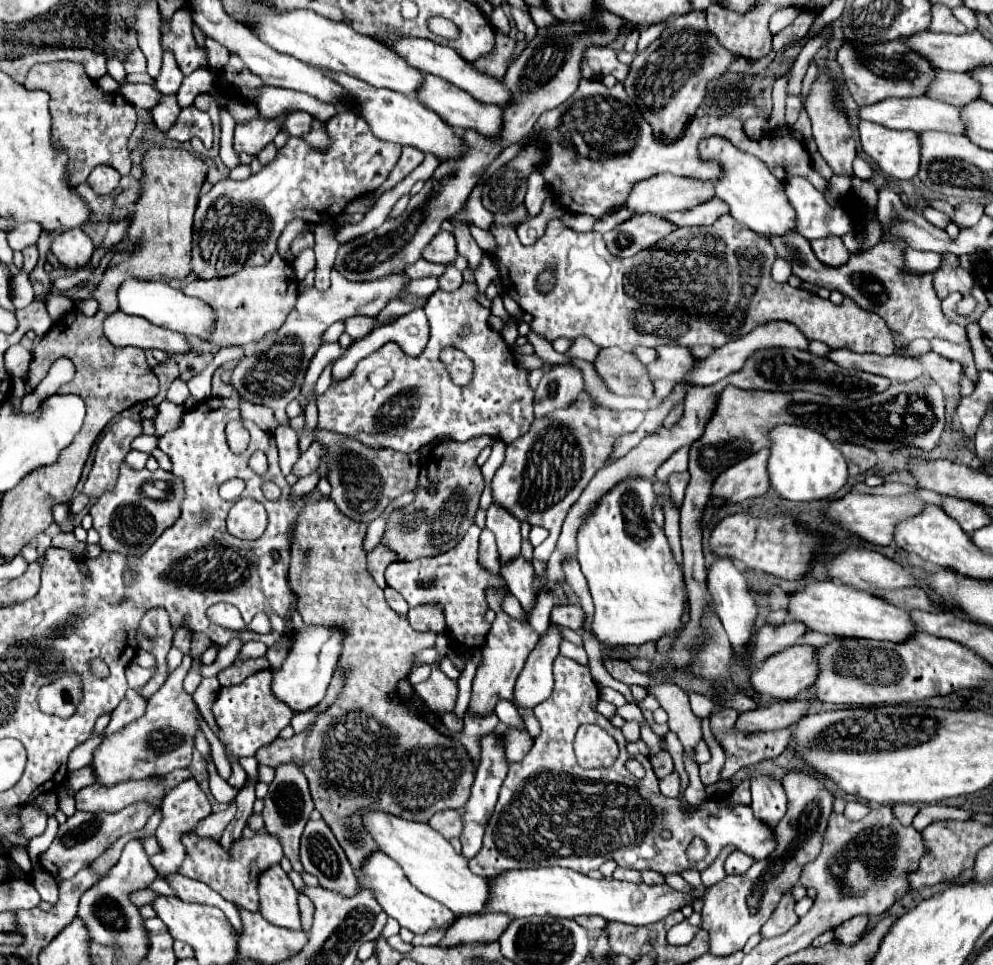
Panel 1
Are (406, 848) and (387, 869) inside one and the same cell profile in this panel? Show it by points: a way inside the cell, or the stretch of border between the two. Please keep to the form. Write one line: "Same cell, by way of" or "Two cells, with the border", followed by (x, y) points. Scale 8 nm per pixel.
Two cells, with the border (379, 850), (400, 865), (406, 877), (408, 877), (408, 881), (416, 889), (425, 893), (428, 897), (443, 903), (454, 915)

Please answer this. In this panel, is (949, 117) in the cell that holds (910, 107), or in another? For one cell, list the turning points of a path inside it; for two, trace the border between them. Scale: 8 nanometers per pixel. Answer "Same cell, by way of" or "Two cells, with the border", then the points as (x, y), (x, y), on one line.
Same cell, by way of (930, 113)

